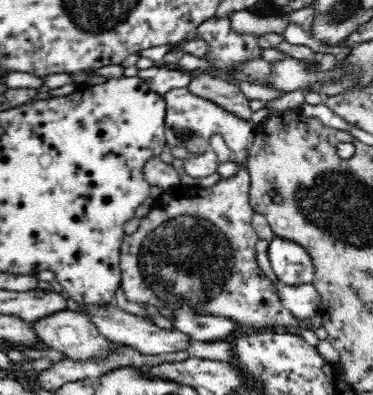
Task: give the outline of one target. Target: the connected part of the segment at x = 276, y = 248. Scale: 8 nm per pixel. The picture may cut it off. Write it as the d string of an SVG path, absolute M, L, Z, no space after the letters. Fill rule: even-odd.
M276 237L271 240L267 253L280 282L289 286L313 283L315 275L313 259L301 245Z

